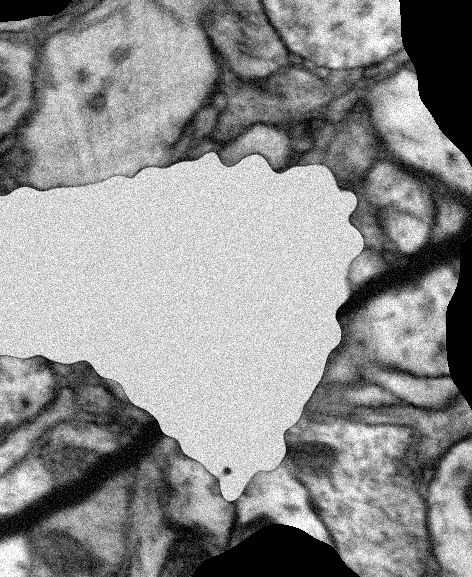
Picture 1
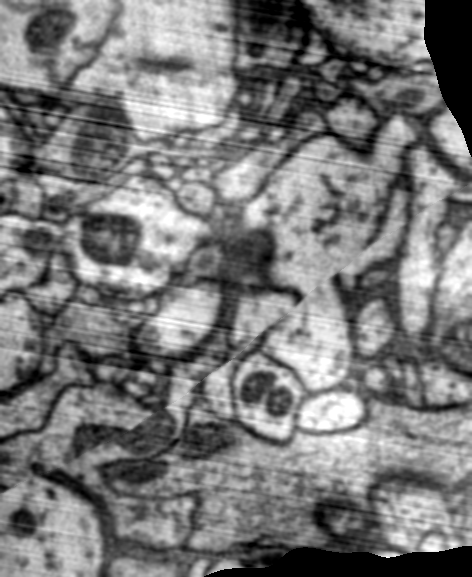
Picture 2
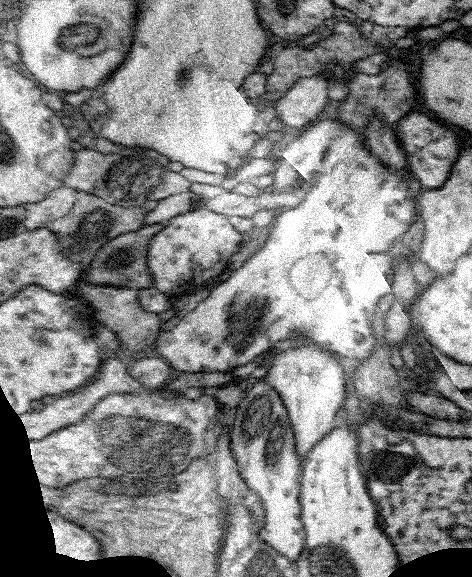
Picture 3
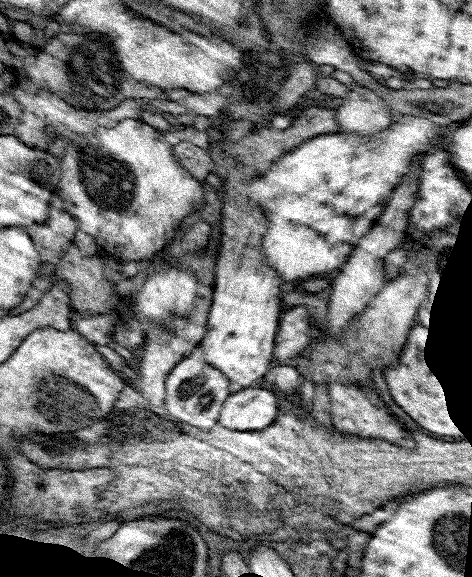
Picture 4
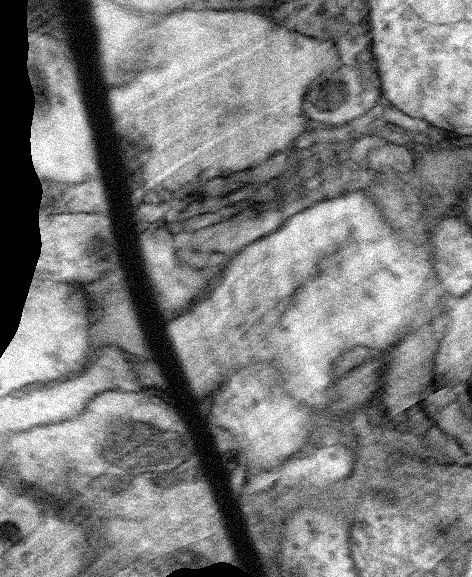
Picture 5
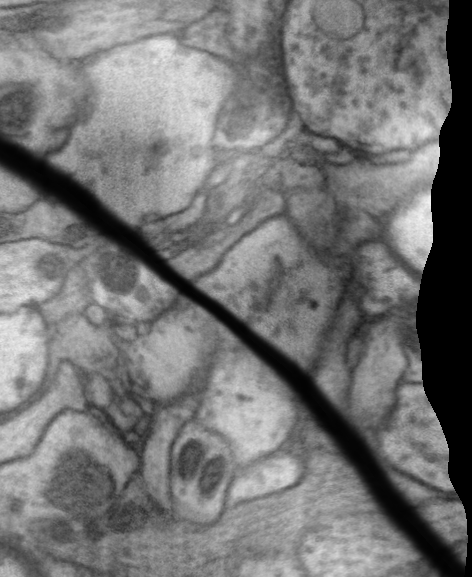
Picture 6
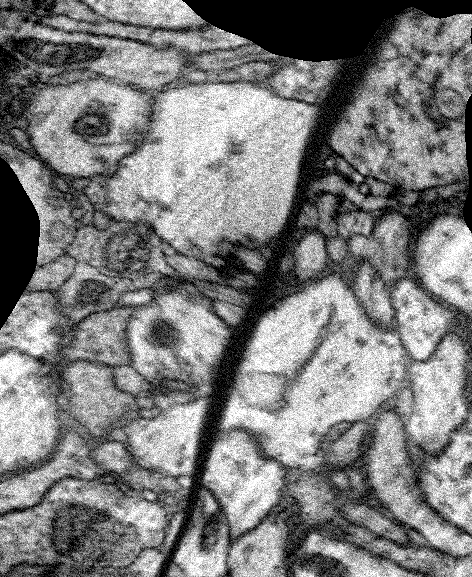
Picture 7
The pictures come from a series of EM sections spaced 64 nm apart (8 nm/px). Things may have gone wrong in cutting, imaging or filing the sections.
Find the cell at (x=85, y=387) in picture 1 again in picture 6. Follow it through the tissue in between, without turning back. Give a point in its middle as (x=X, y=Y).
(x=98, y=391)

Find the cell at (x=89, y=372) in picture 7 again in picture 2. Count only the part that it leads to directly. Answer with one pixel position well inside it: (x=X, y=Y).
(x=93, y=327)

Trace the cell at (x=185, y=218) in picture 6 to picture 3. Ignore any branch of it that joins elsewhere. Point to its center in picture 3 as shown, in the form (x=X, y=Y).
(x=256, y=85)

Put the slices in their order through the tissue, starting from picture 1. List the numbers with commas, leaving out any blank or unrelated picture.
1, 3, 7, 5, 6, 2, 4

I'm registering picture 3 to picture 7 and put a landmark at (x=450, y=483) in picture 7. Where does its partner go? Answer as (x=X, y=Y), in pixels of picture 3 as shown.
(x=456, y=314)

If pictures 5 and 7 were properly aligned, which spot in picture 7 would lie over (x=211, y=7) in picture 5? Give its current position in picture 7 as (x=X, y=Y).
(x=209, y=79)

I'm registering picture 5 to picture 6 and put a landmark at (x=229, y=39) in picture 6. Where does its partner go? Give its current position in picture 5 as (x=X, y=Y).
(x=319, y=19)

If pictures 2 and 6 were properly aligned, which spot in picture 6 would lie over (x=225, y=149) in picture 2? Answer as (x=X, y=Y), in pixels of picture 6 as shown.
(x=188, y=232)

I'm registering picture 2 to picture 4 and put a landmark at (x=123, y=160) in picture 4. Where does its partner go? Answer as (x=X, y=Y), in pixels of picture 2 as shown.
(x=127, y=214)

